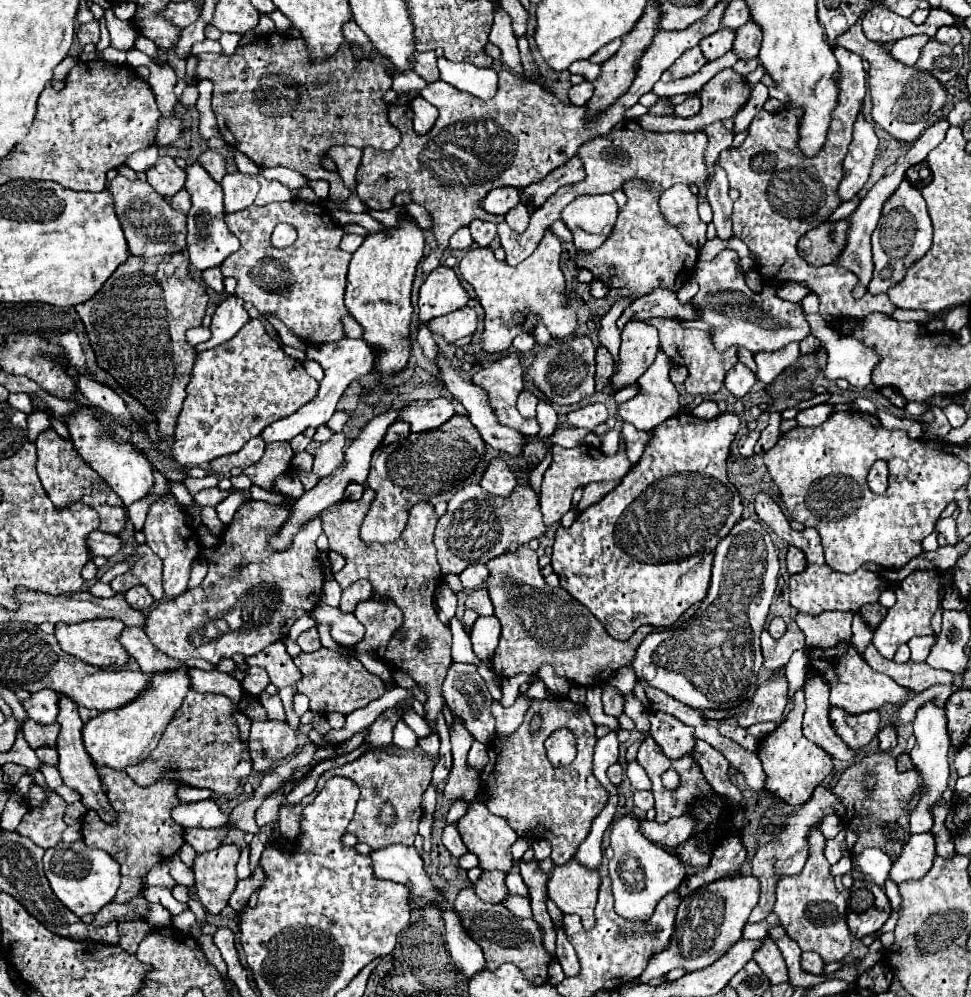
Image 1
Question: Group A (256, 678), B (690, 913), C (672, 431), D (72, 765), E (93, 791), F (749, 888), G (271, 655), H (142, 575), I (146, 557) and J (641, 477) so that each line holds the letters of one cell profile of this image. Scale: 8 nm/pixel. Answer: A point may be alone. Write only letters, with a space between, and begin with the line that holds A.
A
B F
C J
D E
G
H I

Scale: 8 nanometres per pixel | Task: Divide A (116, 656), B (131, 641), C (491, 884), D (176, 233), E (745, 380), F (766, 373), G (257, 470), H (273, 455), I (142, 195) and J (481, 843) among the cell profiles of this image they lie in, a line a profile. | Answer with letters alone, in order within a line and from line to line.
A
B
C
D I
E
F
G H
J

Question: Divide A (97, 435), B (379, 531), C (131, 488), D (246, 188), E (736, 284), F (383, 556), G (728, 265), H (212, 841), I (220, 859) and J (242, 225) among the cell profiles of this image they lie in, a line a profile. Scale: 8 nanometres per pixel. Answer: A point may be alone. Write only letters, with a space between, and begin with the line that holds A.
A C
B
D
E G
F
H
I
J

